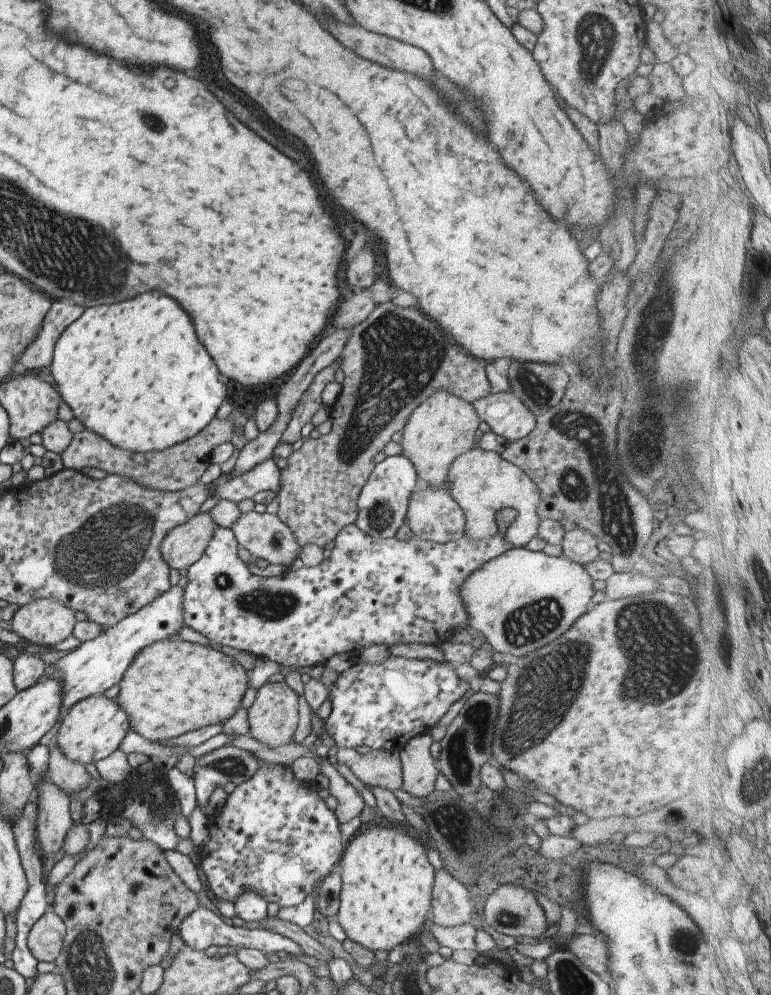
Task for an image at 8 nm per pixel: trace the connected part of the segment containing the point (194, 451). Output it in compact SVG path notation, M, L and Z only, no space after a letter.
M215 417L197 436L177 443L162 451L137 453L112 445L106 438L94 431L85 429L73 434L72 443L63 453L65 469L81 471L82 468L94 468L97 472L104 470L107 475L116 474L131 479L137 486L156 491L179 492L199 484L205 469L211 464L211 453L223 443L228 443L235 435L234 422Z

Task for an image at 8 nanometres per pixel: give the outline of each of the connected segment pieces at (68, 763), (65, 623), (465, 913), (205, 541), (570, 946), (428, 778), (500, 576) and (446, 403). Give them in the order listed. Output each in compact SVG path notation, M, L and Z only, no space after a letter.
M50 742L48 748L48 776L53 784L57 784L59 788L63 788L70 798L70 793L84 788L91 776L86 771L84 765L67 759L57 744Z
M54 597L37 599L18 608L12 618L13 632L25 644L56 644L73 635L76 613Z
M443 869L435 875L431 920L442 927L456 927L471 923L474 902L464 884Z
M204 512L196 514L196 516L192 517L185 524L170 530L161 545L164 561L170 566L170 569L180 571L182 569L188 569L198 562L209 546L216 528L217 525L212 520L212 516L210 516L209 512Z
M588 931L585 934L574 934L572 940L567 944L566 949L574 954L582 964L590 967L595 974L604 979L609 979L608 974L608 946L605 935L596 936Z
M430 732L416 736L400 753L403 764L403 791L424 798L437 788L440 770L430 751Z
M516 547L468 576L461 587L461 598L469 615L467 625L487 640L494 652L511 654L520 659L555 642L590 610L591 598L595 593L592 584L593 579L575 561L564 556L548 557L542 551L531 552L525 547Z
M437 389L420 404L402 431L403 453L413 464L417 475L432 487L440 487L446 480L452 464L474 449L476 432L482 420L472 403L455 396L448 390Z

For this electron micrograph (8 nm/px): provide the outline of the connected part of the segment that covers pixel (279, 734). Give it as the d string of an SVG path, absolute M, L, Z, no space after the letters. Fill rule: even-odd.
M284 681L264 684L257 692L255 702L248 709L250 735L271 747L293 742L293 735L299 722L298 694Z

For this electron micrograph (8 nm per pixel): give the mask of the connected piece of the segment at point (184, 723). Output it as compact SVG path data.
M176 637L159 641L141 651L133 664L130 664L119 685L120 694L116 702L129 715L131 730L147 740L162 741L228 721L242 707L241 702L249 688L249 679L242 664L226 656L221 650L185 642Z

